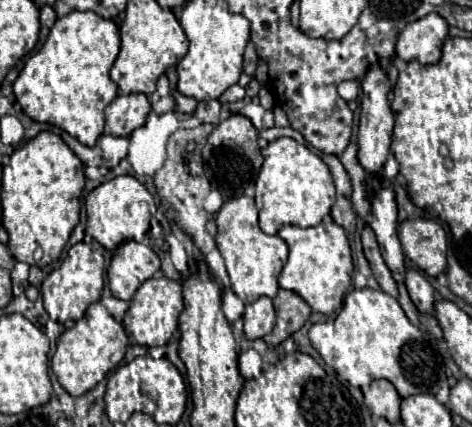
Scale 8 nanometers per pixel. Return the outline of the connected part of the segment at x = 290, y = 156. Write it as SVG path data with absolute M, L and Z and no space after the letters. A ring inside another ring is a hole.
M280 138L276 142L270 142L268 148L262 150L264 164L260 168L255 184L255 204L258 208L258 222L260 228L266 234L276 234L282 226L294 224L294 226L318 226L324 216L330 214L330 208L335 203L336 189L332 174L328 172L328 166L304 144L298 144L292 138Z

